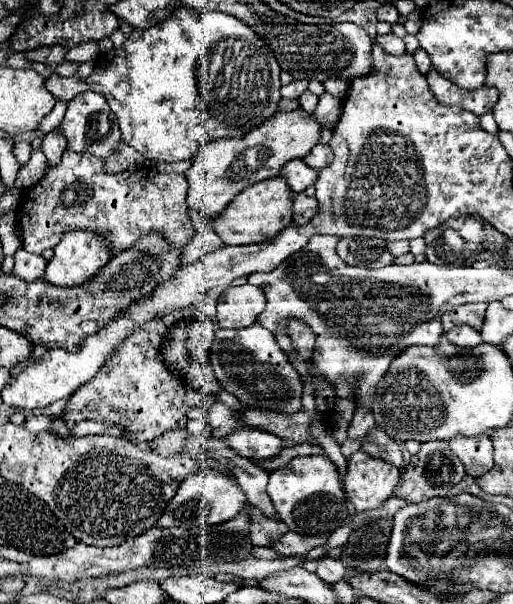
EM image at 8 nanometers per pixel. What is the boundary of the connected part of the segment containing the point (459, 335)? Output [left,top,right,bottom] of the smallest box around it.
[447,326,483,348]

